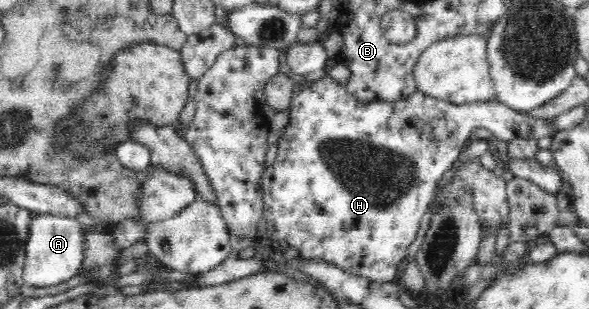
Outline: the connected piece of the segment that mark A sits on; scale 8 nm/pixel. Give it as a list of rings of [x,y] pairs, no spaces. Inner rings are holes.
[[[35,213],[29,224],[25,242],[25,285],[45,287],[58,285],[75,277],[83,261],[83,220],[79,217],[63,217],[50,213]]]

